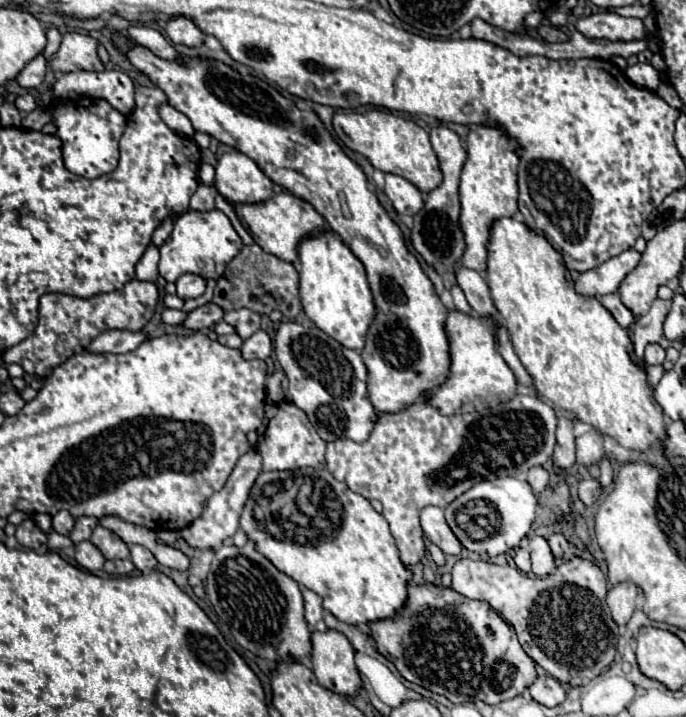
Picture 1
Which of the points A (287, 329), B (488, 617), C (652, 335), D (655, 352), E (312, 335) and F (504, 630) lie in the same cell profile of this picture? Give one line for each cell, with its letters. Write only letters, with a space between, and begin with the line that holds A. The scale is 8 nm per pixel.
A E
B F
C
D

